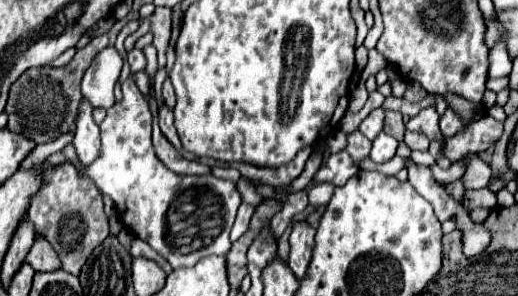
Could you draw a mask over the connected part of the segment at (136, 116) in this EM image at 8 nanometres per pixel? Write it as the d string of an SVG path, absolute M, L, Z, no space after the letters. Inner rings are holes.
M131 77L123 83L123 101L107 109L107 117L101 123L99 157L83 169L99 191L115 201L125 227L147 241L173 269L193 267L207 255L227 255L231 249L229 231L237 207L241 205L235 183L213 175L183 177L169 171L155 157L151 145L149 101L139 93Z

